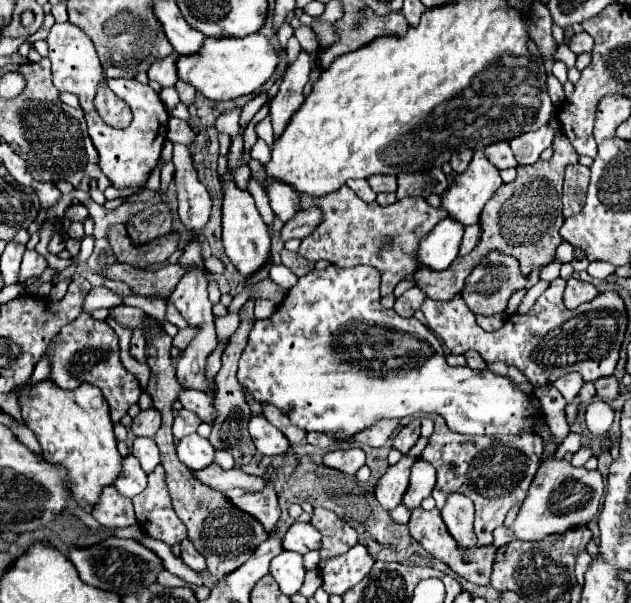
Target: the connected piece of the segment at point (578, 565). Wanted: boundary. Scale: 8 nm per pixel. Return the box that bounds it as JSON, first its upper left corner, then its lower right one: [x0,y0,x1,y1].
[575,552,591,584]

